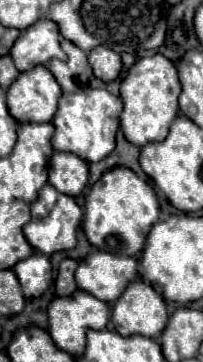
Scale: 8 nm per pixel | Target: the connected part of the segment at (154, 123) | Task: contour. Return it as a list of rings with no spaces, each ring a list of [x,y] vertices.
[[[162,53],[138,59],[130,67],[120,87],[120,97],[124,103],[124,111],[120,115],[120,127],[124,131],[124,137],[136,147],[144,147],[146,143],[166,139],[170,123],[178,115],[180,91],[182,89],[178,81],[178,69],[170,59],[166,59]]]

